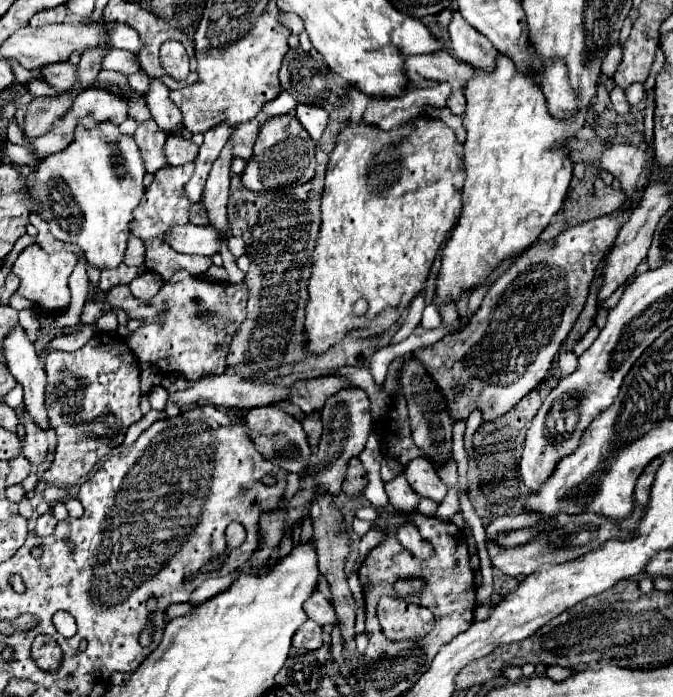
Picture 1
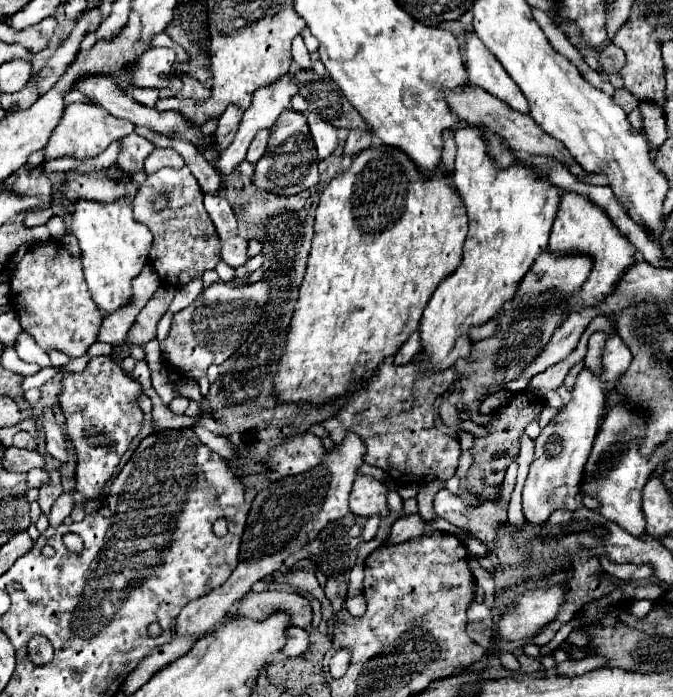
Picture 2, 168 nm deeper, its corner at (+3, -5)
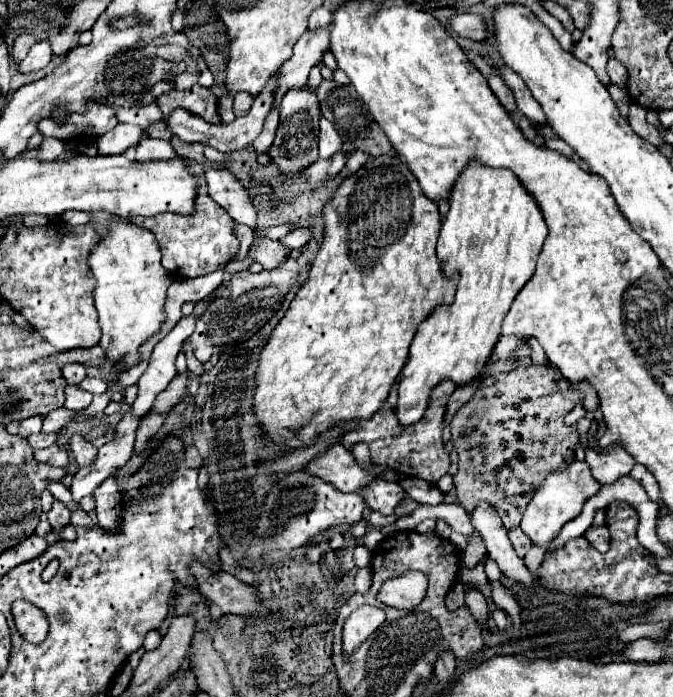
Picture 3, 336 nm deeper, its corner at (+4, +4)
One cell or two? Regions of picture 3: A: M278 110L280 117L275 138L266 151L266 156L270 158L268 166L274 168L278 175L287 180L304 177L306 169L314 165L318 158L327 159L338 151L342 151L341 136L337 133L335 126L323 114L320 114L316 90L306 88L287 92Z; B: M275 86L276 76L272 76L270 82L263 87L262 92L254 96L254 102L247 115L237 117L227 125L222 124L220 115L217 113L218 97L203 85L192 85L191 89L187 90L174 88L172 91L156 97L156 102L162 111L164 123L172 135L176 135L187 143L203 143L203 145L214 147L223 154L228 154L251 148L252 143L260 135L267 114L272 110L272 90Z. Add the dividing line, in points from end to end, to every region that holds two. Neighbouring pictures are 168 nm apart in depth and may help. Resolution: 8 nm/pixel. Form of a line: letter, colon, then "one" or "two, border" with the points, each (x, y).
A: two, border (320, 114), (316, 138), (318, 157)
B: two, border (163, 117), (177, 106), (182, 106), (194, 114), (202, 116), (207, 121), (221, 124)

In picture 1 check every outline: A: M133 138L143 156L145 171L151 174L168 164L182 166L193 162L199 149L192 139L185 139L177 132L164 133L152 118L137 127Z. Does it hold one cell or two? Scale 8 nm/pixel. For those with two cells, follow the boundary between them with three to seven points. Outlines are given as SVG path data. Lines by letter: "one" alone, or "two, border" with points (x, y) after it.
A: two, border (168, 134), (163, 145), (163, 153), (166, 156), (167, 164)

